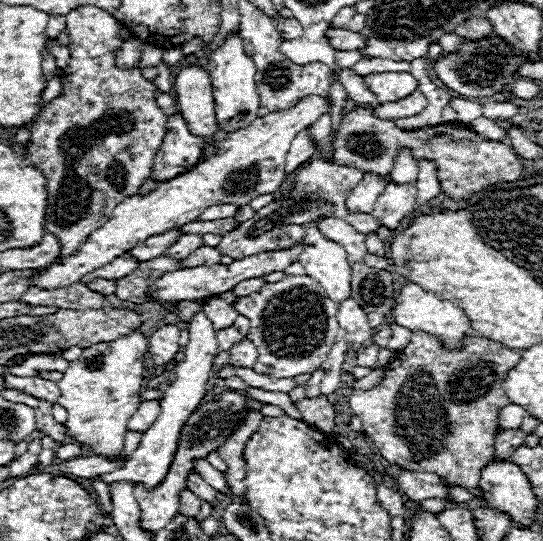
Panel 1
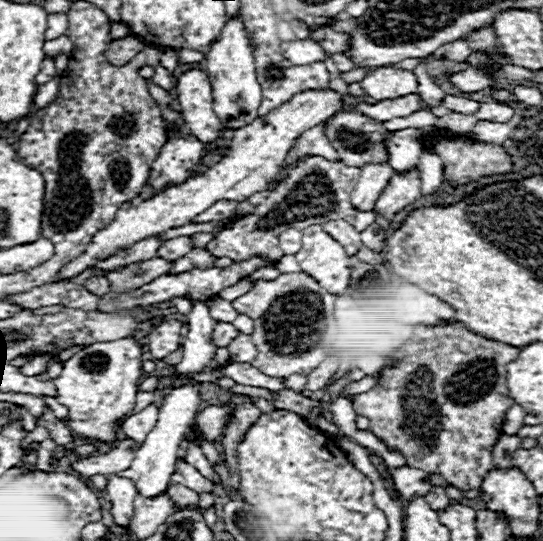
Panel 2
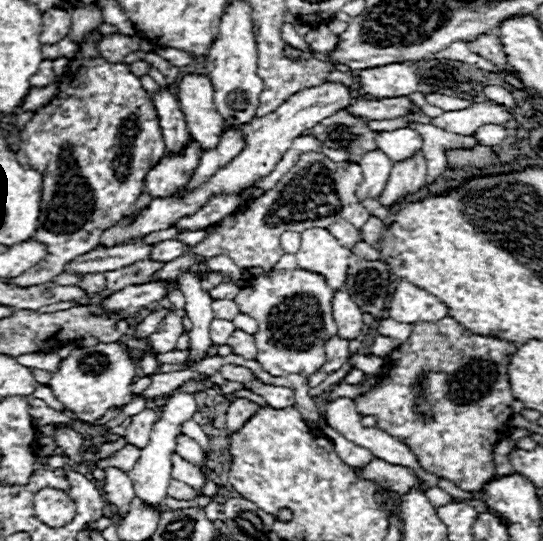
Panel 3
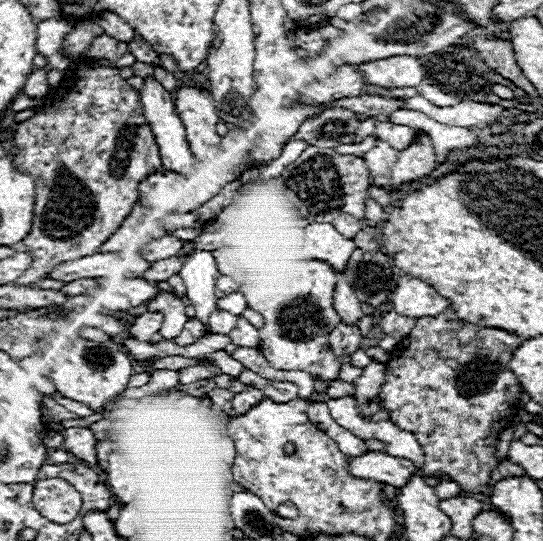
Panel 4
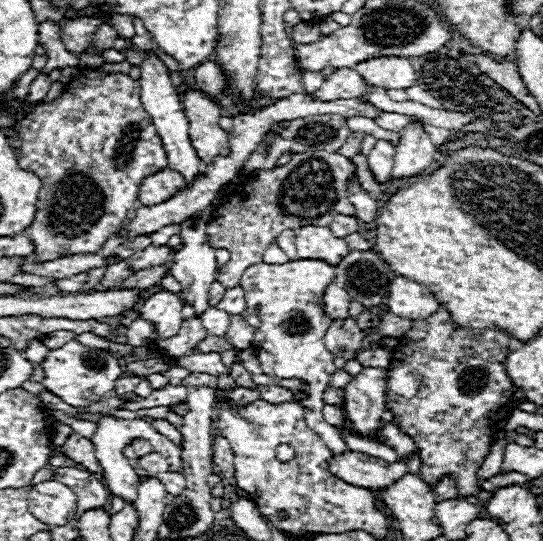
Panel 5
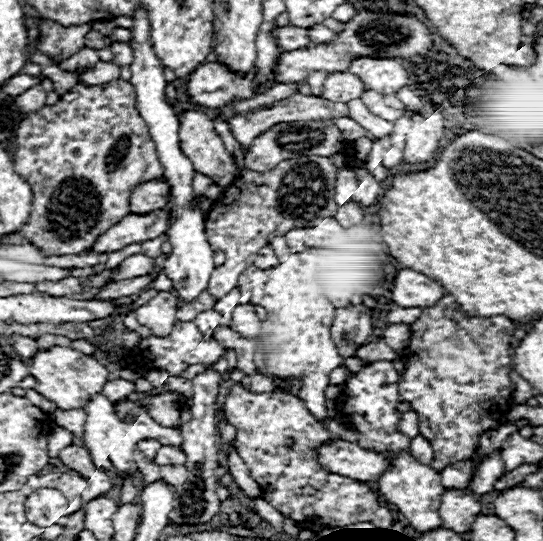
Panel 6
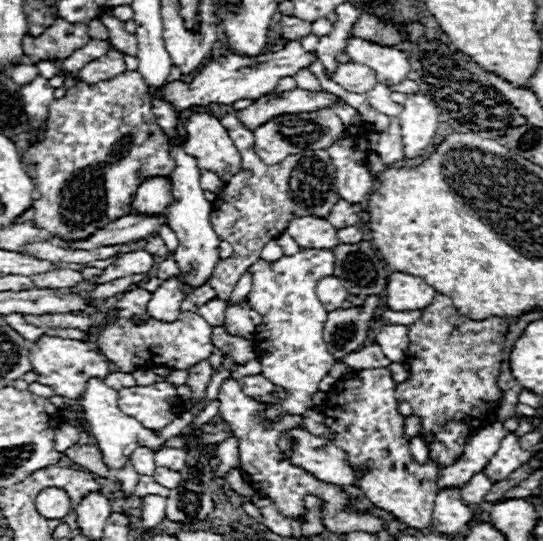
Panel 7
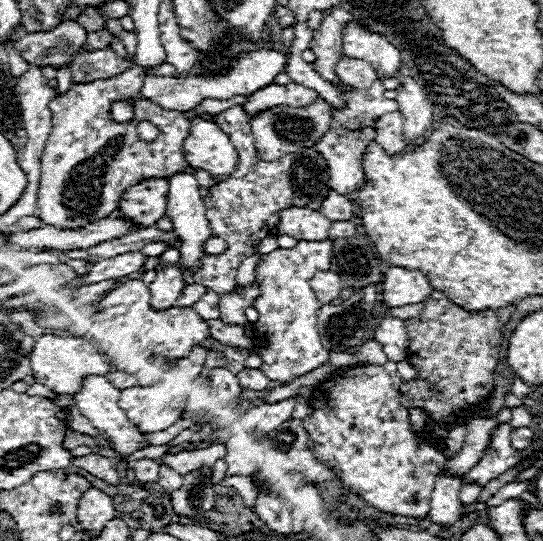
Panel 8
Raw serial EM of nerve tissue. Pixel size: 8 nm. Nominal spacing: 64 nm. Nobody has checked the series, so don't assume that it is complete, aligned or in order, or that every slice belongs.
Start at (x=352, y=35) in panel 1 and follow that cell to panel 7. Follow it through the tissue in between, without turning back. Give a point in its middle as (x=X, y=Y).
(x=293, y=29)

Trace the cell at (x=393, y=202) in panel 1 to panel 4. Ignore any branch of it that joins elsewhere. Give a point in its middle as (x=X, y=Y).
(x=417, y=162)

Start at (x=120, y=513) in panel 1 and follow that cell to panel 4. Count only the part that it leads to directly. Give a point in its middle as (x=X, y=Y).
(x=123, y=478)

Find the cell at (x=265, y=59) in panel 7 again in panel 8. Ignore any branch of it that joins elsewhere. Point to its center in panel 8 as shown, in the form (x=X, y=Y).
(x=246, y=73)

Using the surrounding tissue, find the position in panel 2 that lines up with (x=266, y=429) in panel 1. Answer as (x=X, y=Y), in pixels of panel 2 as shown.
(x=266, y=429)

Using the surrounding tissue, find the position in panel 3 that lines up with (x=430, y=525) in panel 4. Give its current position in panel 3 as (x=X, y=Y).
(x=426, y=530)

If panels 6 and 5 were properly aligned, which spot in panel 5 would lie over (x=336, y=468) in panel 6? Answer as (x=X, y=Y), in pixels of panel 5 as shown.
(x=330, y=474)

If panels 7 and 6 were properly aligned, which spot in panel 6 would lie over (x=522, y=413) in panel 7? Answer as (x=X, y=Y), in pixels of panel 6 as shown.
(x=528, y=407)

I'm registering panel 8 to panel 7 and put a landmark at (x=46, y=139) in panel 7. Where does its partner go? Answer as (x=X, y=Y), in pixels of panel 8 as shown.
(x=43, y=136)

